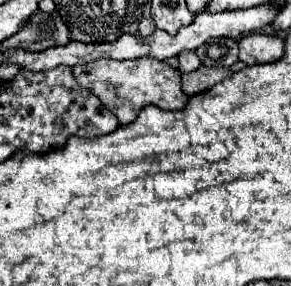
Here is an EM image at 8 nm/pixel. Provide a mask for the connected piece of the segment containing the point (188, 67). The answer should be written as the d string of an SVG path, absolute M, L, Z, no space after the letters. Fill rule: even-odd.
M186 51L186 53L180 53L178 55L180 57L180 73L190 73L190 71L196 71L202 63L200 63L200 59L198 59L198 55L196 55L196 51Z

